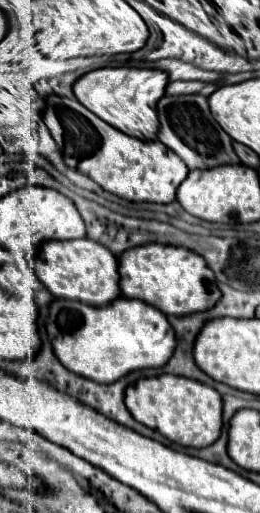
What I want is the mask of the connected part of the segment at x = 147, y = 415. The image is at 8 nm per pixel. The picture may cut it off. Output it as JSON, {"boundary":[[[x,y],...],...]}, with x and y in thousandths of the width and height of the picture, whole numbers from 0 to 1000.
{"boundary":[[[665,729],[542,737],[481,760],[481,791],[527,823],[612,838],[635,854],[696,869],[804,869],[850,846],[850,768],[812,752],[788,752],[735,737]]]}

